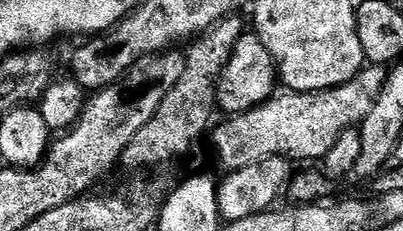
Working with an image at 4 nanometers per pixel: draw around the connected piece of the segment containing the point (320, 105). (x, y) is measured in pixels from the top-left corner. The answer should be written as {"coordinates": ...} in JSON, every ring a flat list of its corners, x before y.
{"coordinates":[[366,65,353,79,337,87,322,89,321,91,290,91,273,94,272,98,261,103,259,107,251,107,249,111,217,122,211,128,212,147,216,150,216,159,224,166,225,172,241,171,246,165,254,165,266,157,281,155,283,159,299,161,299,159,316,159,323,161,334,147,334,141,346,131,359,128,360,122,374,109,378,97,384,88,386,71,380,65]]}

